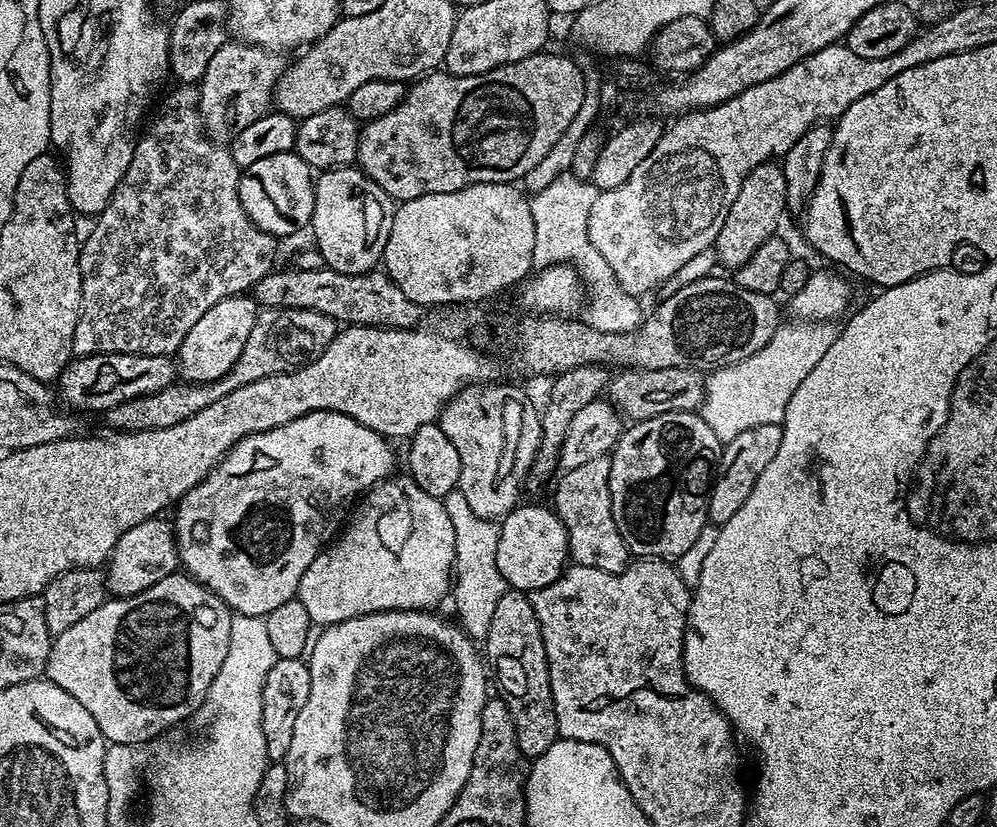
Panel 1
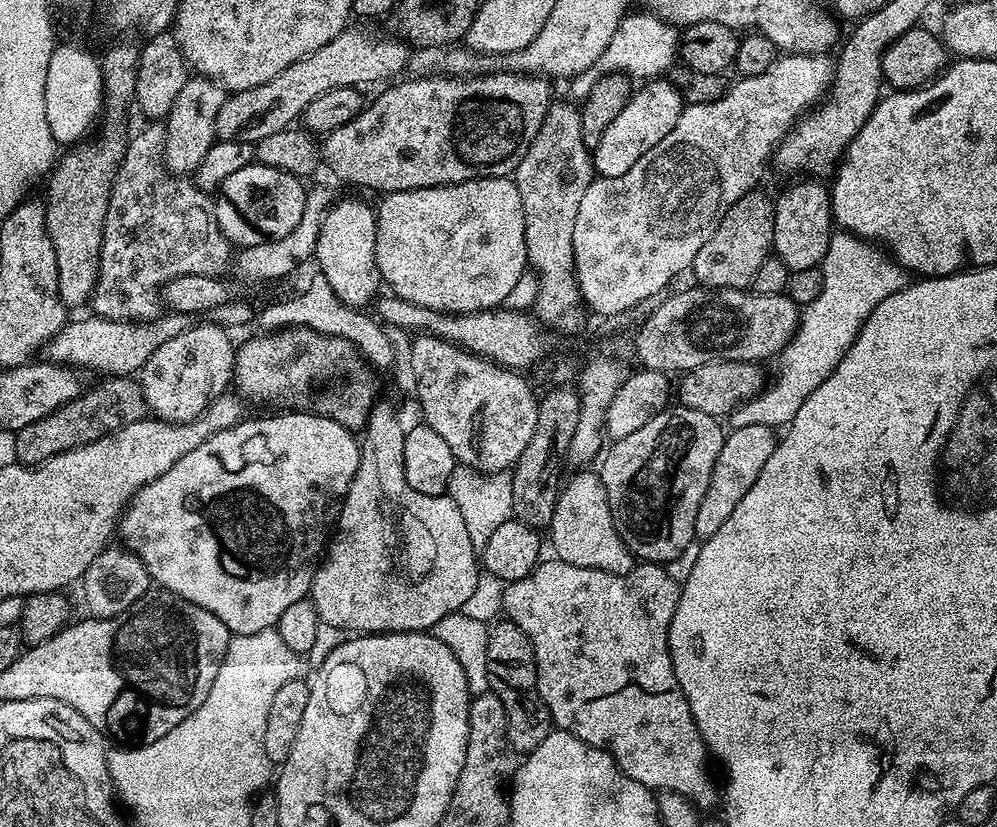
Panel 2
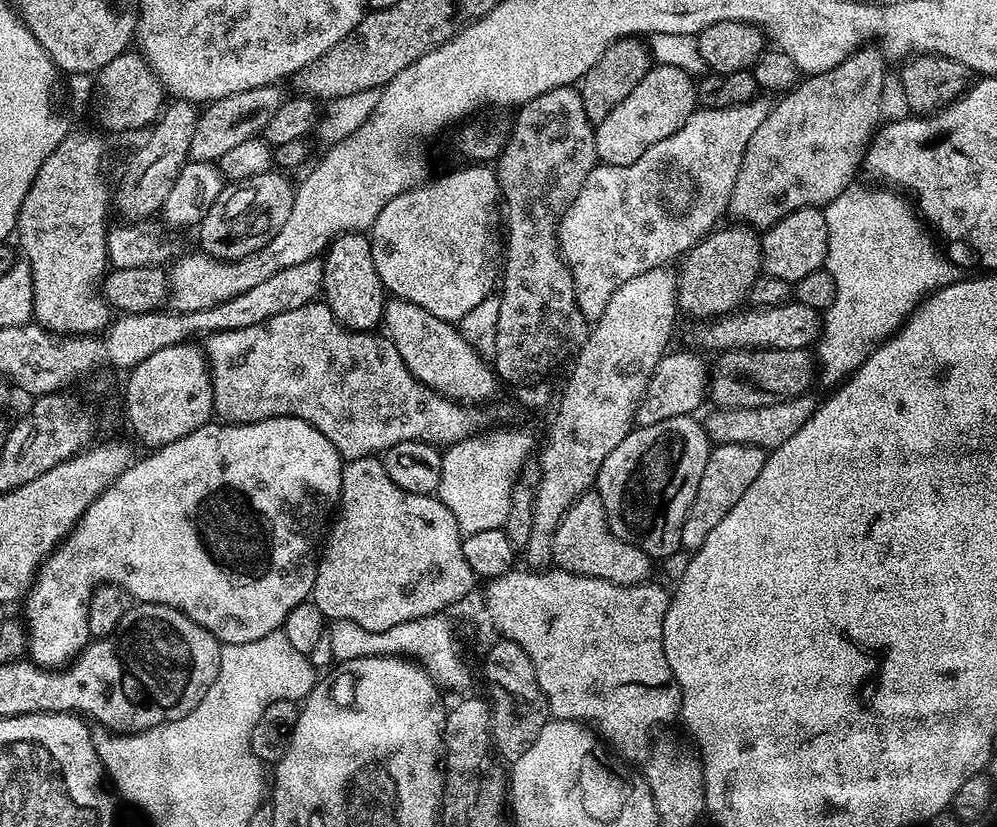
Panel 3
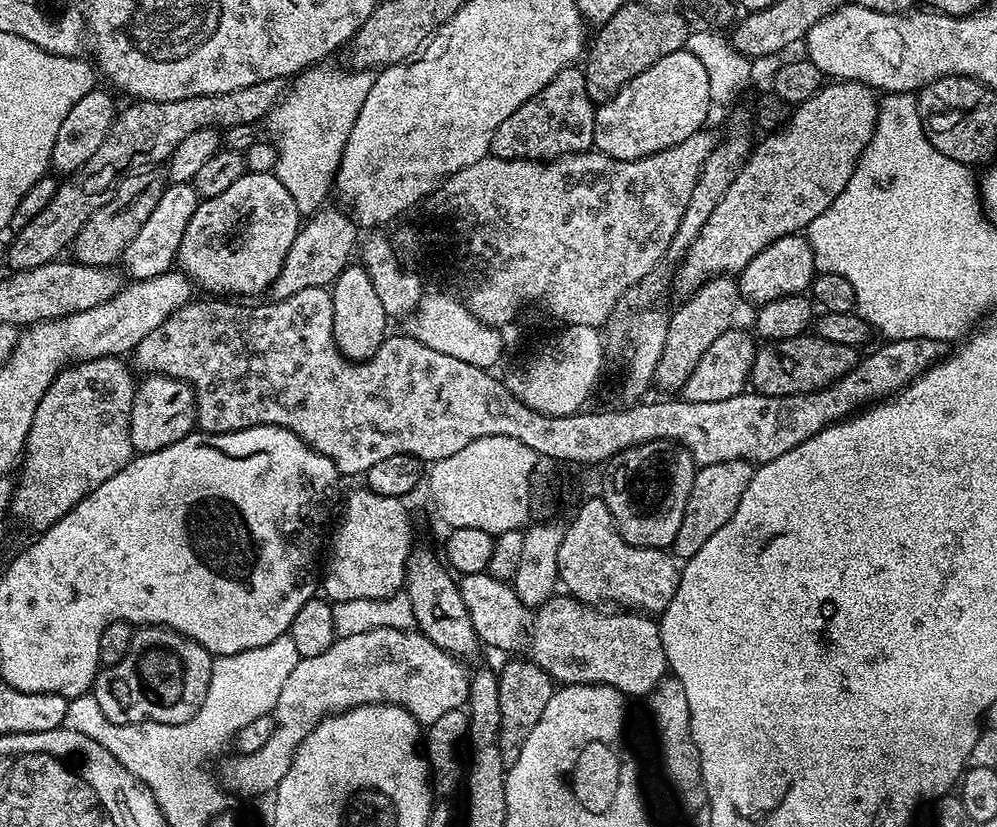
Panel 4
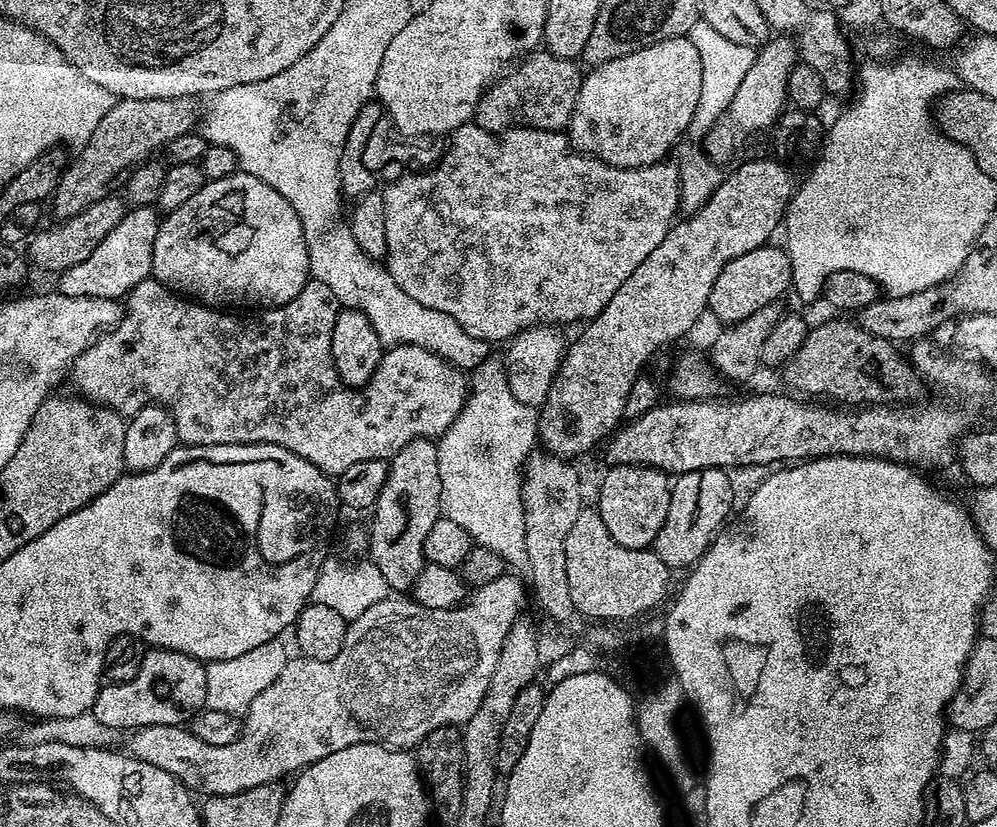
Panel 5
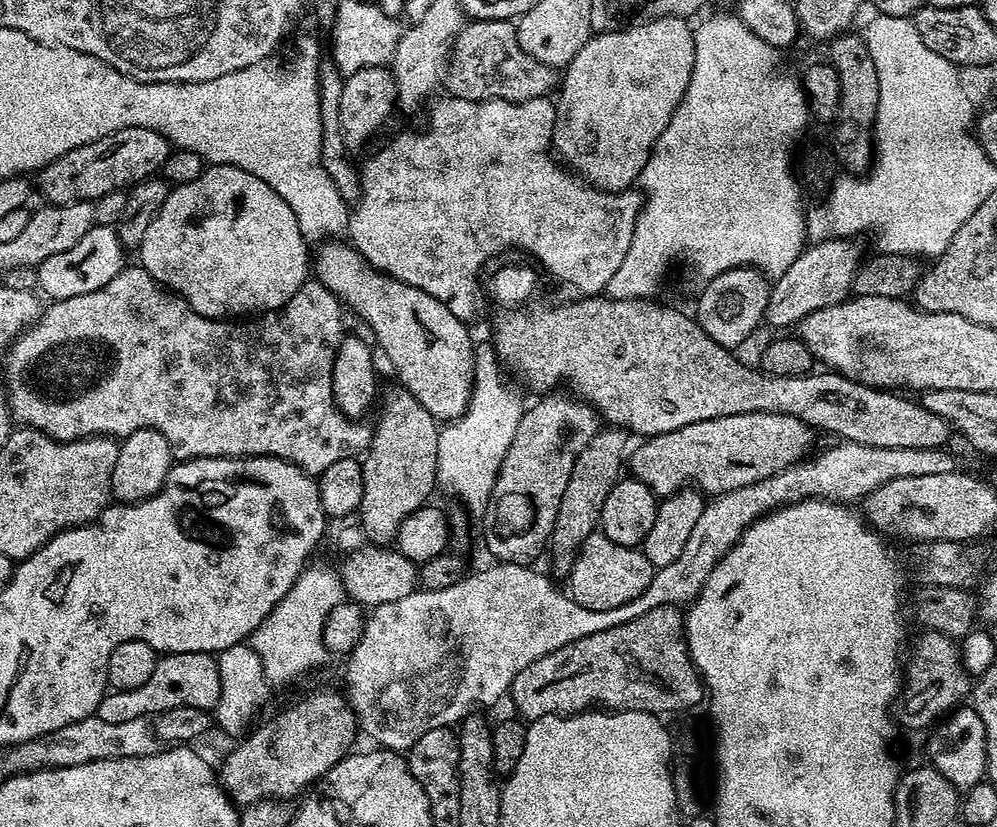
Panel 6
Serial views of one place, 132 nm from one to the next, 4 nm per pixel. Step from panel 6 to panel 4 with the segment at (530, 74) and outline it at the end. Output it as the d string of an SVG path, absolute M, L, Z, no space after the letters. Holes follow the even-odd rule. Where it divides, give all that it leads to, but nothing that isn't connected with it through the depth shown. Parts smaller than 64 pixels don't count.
M569 66L534 94L498 130L494 130L491 155L508 160L540 158L548 154L582 152L593 147L592 135L597 105L586 90L586 78L579 67Z

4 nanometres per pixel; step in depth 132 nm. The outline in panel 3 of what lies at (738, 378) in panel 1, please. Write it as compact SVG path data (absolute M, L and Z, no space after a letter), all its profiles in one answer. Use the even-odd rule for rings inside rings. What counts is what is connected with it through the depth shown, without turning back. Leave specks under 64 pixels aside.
M859 186L848 188L824 208L828 231L826 267L836 283L836 297L822 316L818 358L822 363L822 380L824 376L825 382L831 386L839 385L853 372L857 372L872 351L895 336L933 293L953 284L958 278L955 266L936 249L936 244L932 241L933 233L926 227L921 213L916 208L915 210L906 197L899 196L888 188Z

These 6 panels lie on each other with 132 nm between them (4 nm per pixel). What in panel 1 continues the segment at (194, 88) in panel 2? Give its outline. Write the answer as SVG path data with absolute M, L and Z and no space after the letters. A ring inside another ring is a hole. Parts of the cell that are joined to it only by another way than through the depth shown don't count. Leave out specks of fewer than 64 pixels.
M225 42L218 50L218 54L214 54L214 58L210 58L210 66L206 66L206 72L198 81L198 103L204 130L213 140L227 141L233 133L246 130L246 126L250 126L250 122L258 122L258 118L269 111L270 105L273 103L272 91L276 89L278 78L284 73L286 67L284 58L281 53L270 52L256 44L243 42Z

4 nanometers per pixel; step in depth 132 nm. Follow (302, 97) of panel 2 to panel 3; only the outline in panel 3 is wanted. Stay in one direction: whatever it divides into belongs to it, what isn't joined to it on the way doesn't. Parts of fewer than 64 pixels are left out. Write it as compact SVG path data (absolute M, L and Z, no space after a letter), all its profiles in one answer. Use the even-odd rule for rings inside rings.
M267 84L254 90L242 90L238 94L230 94L221 100L211 101L208 108L199 113L194 126L194 138L190 138L189 157L194 160L210 160L218 162L222 154L226 154L232 147L246 142L246 138L254 138L263 133L266 122L278 110L282 99L279 87Z

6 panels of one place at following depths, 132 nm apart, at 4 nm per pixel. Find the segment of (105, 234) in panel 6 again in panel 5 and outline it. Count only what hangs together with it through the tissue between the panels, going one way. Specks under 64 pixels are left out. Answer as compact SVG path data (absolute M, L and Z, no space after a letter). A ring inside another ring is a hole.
M136 206L125 211L123 218L118 222L102 242L94 248L94 254L78 266L70 266L70 270L59 273L58 290L64 296L74 298L106 298L120 300L127 297L138 282L152 276L154 262L154 238L158 238L161 217L157 209L152 206Z

